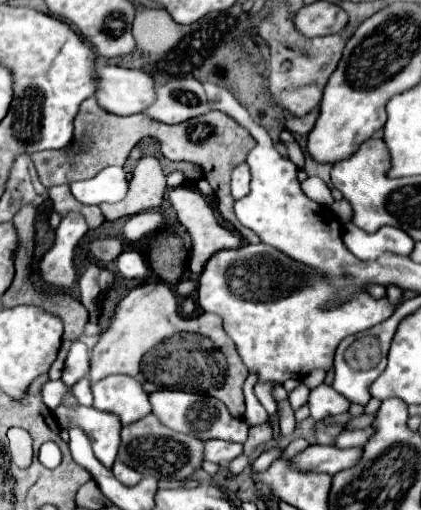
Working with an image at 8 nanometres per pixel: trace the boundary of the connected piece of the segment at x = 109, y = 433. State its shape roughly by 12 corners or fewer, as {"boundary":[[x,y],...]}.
{"boundary":[[83,405],[54,410],[64,414],[91,439],[95,457],[111,469],[117,455],[119,419]]}

